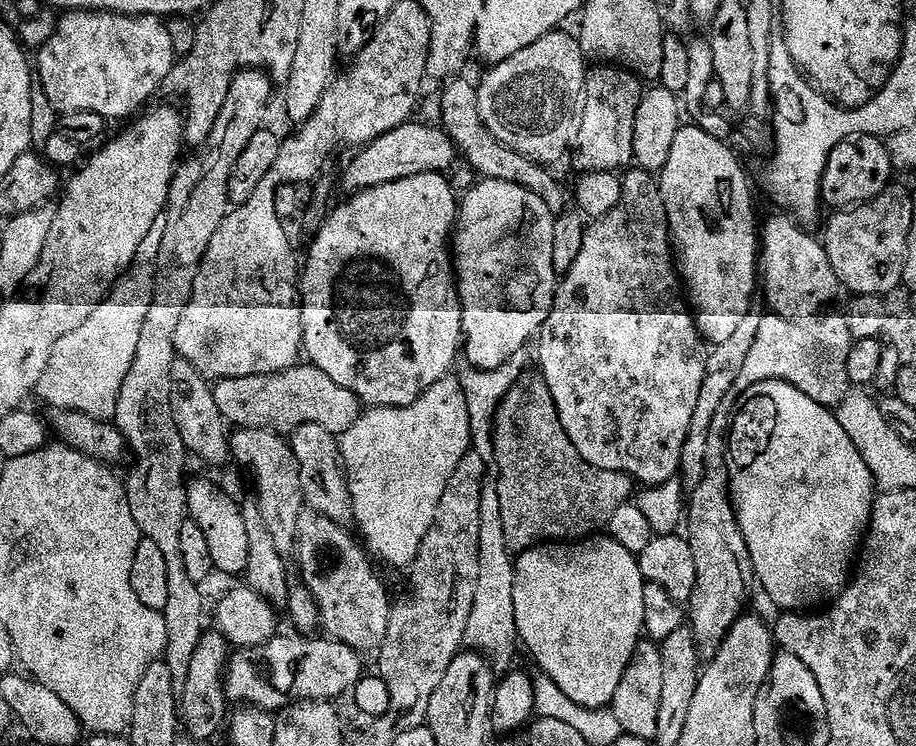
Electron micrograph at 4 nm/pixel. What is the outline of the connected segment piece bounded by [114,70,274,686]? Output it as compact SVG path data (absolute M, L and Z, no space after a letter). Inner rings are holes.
M245 70L233 76L230 94L226 94L226 106L222 106L222 114L218 114L218 122L201 151L205 152L197 160L186 160L176 169L168 195L165 224L162 224L164 237L160 253L156 255L156 289L152 305L146 314L136 360L116 403L115 427L124 436L127 451L136 455L132 473L126 476L130 514L134 514L141 537L154 542L154 546L162 550L162 558L166 558L166 574L170 578L170 598L166 598L162 613L164 633L168 636L166 663L172 682L177 686L187 682L190 664L206 629L201 589L190 582L182 562L182 526L188 511L188 490L184 480L186 449L182 434L178 434L172 409L174 369L178 364L176 336L180 334L182 316L194 294L200 264L229 214L228 187L234 168L246 146L250 146L253 138L265 127L272 91L272 78L263 70Z

